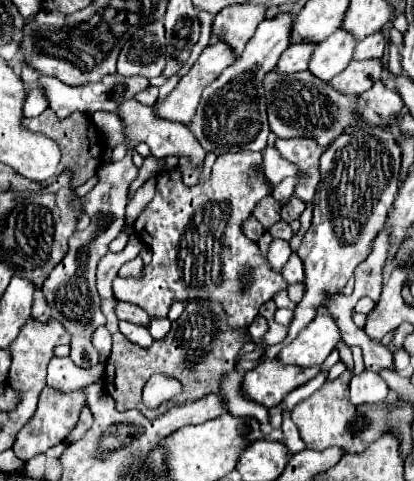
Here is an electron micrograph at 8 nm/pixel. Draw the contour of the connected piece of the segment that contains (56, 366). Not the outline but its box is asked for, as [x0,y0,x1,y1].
[47,357,105,391]

